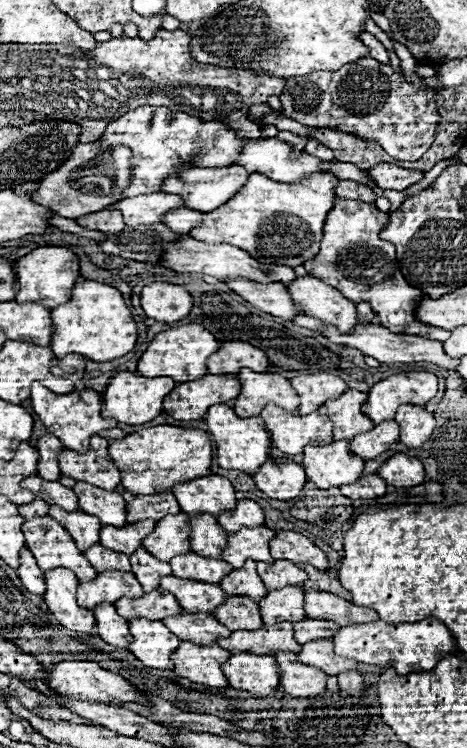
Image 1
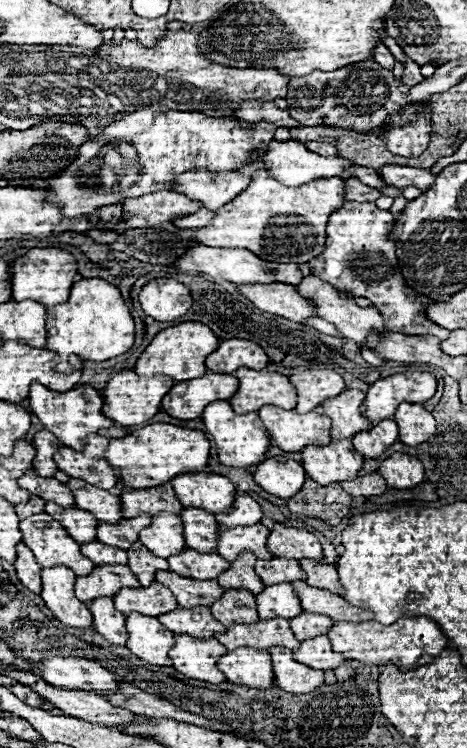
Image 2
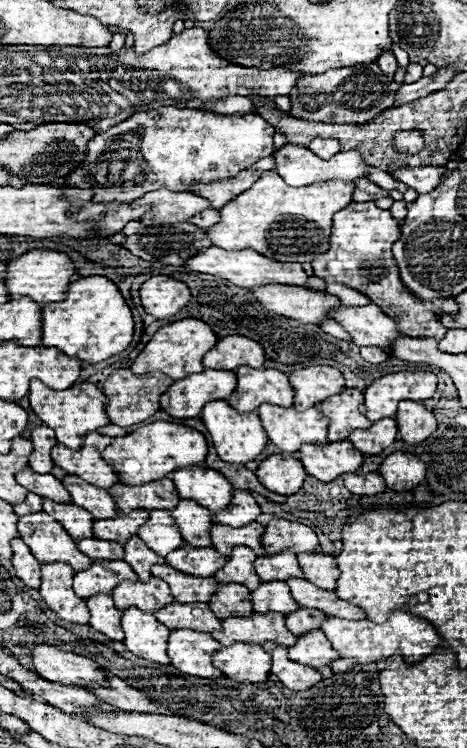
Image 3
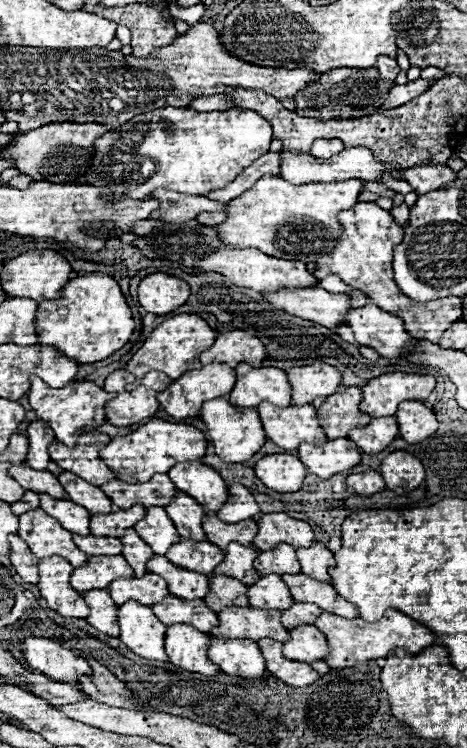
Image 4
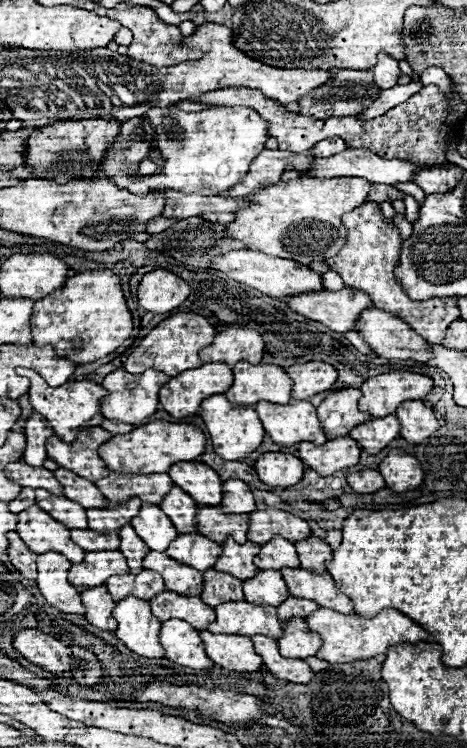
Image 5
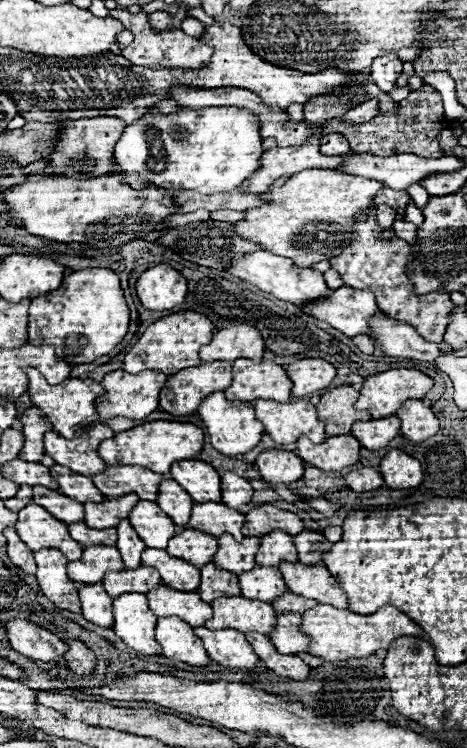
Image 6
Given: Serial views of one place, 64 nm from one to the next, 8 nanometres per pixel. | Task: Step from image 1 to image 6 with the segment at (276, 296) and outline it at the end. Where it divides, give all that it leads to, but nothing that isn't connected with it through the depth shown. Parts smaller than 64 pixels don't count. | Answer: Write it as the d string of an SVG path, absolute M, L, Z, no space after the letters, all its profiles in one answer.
M348 286L332 290L328 298L300 306L300 310L330 324L346 336L370 334L368 320L380 312L368 290L352 290Z

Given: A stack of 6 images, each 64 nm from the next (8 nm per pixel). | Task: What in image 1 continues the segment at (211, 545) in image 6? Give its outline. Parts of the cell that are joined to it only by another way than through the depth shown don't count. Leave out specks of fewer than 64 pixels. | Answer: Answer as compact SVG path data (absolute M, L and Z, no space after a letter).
M194 552L172 558L170 566L172 566L172 574L176 578L208 582L208 584L220 584L220 578L224 578L224 574L230 574L234 570L224 560L202 558L198 554L194 554Z

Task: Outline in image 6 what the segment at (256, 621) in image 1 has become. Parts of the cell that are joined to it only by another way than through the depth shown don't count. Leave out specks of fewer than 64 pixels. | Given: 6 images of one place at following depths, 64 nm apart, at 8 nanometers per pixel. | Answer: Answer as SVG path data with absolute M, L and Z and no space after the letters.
M210 562L208 566L202 568L202 582L200 582L198 594L208 604L212 604L216 598L222 598L224 594L240 594L238 576L228 570L218 570Z

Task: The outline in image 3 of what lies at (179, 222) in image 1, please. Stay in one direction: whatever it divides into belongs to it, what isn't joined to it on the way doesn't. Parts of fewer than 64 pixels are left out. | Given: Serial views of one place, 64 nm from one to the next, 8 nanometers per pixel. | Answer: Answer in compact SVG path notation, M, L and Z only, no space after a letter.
M208 208L208 210L202 210L202 212L198 212L196 216L192 216L188 222L190 222L190 224L198 224L200 228L208 228L208 226L216 224L218 220L220 220L220 214L218 214L218 210L212 210L212 208Z

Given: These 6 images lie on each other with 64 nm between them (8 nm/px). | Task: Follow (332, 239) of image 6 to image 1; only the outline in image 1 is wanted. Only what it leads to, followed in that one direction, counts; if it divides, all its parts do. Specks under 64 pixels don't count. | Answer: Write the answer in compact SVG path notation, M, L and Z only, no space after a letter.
M320 172L310 174L304 182L280 184L264 174L250 174L246 186L232 196L224 206L204 216L202 224L192 228L188 234L208 244L232 244L248 252L252 258L264 264L286 264L300 266L310 260L322 238L322 226L328 210L334 206L334 188L338 178Z

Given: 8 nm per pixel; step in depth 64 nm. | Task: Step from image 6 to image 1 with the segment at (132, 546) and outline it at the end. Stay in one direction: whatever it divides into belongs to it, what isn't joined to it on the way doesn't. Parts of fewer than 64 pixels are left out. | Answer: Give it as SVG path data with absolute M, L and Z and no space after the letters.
M142 546L136 550L136 554L130 556L130 562L132 562L132 574L136 574L144 592L156 590L156 586L160 586L160 578L172 574L168 562L154 558Z

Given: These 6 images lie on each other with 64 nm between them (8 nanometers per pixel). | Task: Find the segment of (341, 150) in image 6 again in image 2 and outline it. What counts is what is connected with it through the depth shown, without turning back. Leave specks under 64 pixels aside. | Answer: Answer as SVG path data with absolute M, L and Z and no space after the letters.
M308 142L306 146L308 146L308 150L320 154L320 156L336 156L336 148L330 146L330 144L324 144L324 142Z

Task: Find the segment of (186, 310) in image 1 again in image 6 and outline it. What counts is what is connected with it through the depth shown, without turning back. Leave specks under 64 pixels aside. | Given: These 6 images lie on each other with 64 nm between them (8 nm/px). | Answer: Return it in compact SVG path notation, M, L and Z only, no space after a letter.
M168 264L146 270L136 284L136 294L146 310L170 310L184 302L186 280Z

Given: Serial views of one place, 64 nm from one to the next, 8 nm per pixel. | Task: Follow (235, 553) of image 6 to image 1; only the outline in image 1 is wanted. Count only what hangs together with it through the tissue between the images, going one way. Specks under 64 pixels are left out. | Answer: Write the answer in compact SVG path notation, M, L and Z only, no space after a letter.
M254 560L244 562L244 568L232 570L226 578L222 578L220 588L226 594L248 594L248 598L252 598L254 602L260 602L260 598L264 598L264 594L268 594L260 576L256 574Z

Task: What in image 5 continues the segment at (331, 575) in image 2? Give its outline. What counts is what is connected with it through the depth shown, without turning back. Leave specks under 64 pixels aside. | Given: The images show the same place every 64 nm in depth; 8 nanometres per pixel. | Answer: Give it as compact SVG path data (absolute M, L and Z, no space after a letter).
M310 536L302 542L296 542L296 552L300 558L300 566L304 570L312 570L316 574L326 572L326 562L332 560L332 550L320 538Z

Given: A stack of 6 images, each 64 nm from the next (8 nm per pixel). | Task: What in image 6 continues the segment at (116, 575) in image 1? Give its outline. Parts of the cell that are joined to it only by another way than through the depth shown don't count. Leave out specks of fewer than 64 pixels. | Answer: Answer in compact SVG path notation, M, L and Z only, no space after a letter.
M88 546L80 560L68 564L68 576L78 584L98 584L108 570L126 570L120 552L110 546Z

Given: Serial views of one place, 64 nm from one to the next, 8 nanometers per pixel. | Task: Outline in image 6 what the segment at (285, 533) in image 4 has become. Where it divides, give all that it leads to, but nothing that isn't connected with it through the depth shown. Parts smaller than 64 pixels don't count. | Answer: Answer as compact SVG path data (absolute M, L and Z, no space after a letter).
M262 504L246 512L246 524L244 524L244 536L252 538L264 538L264 534L272 530L286 530L286 534L300 534L306 530L304 520L300 520L296 514L280 510L272 504Z

